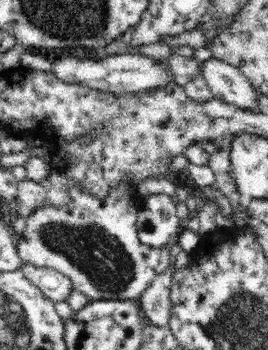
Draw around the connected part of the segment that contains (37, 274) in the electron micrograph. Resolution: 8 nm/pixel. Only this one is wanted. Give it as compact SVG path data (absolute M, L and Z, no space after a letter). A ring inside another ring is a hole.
M23 261L20 270L54 303L67 301L73 291L71 280L56 269L37 267L33 263Z

